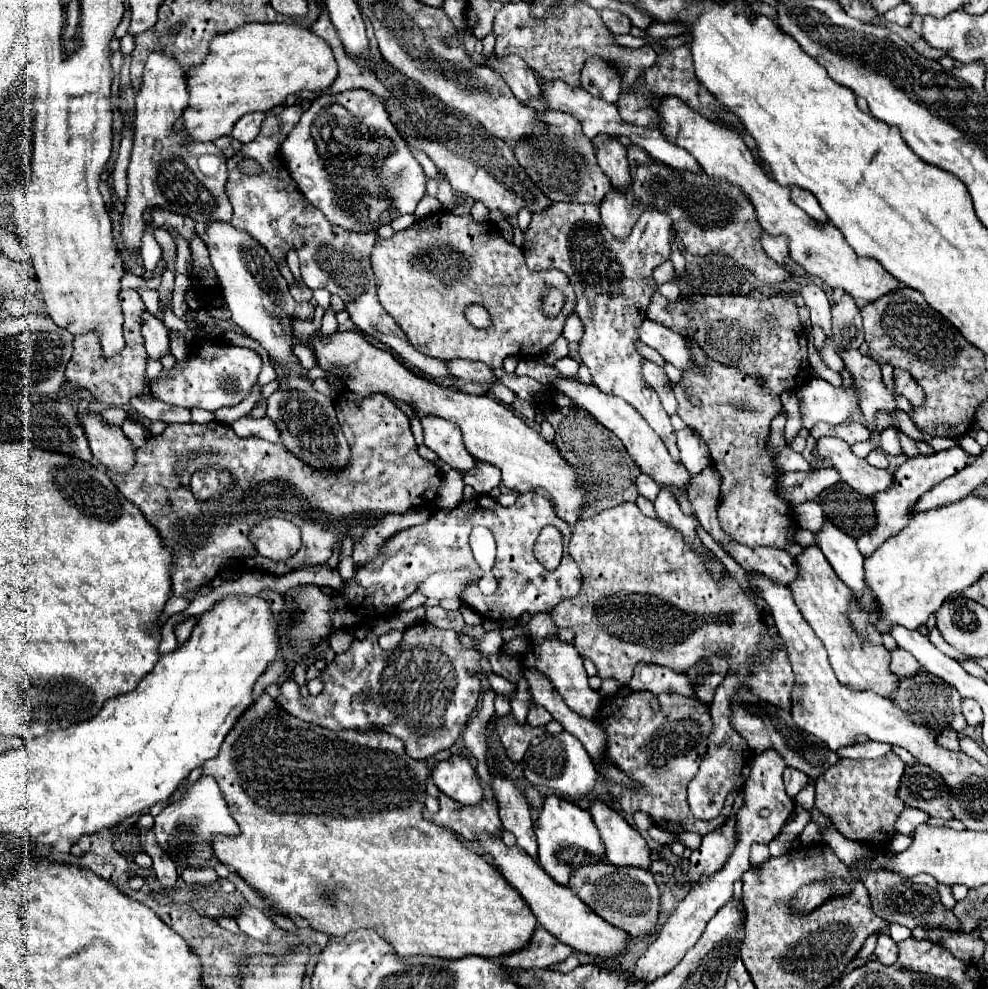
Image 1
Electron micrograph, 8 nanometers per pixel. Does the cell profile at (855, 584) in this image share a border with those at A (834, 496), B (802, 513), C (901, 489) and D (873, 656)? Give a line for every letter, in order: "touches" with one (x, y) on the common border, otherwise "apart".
A: touches (840, 529)
B: touches (822, 527)
C: touches (859, 550)
D: touches (834, 569)

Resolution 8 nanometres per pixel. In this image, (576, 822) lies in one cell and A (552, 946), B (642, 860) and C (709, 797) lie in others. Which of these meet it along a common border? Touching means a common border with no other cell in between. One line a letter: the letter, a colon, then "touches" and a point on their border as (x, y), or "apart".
A: apart
B: touches (599, 834)
C: apart

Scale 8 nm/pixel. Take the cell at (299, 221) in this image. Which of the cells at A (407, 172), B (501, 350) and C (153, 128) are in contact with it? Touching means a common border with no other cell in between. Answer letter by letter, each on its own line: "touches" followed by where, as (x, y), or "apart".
A: touches (328, 219)
B: touches (391, 315)
C: touches (226, 183)

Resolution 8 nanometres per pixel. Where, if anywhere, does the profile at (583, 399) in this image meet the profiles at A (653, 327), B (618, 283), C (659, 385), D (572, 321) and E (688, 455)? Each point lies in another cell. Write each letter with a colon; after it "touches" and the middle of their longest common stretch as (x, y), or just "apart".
A: apart
B: touches (641, 417)
C: apart
D: apart
E: touches (685, 468)

